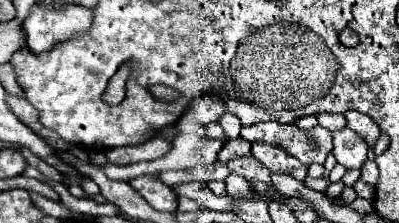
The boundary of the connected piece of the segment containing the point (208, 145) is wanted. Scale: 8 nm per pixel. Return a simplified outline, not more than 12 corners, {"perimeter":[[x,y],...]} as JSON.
{"perimeter":[[218,94],[198,96],[177,122],[166,156],[100,166],[108,178],[184,170],[216,162],[224,140],[205,127],[225,111]]}

